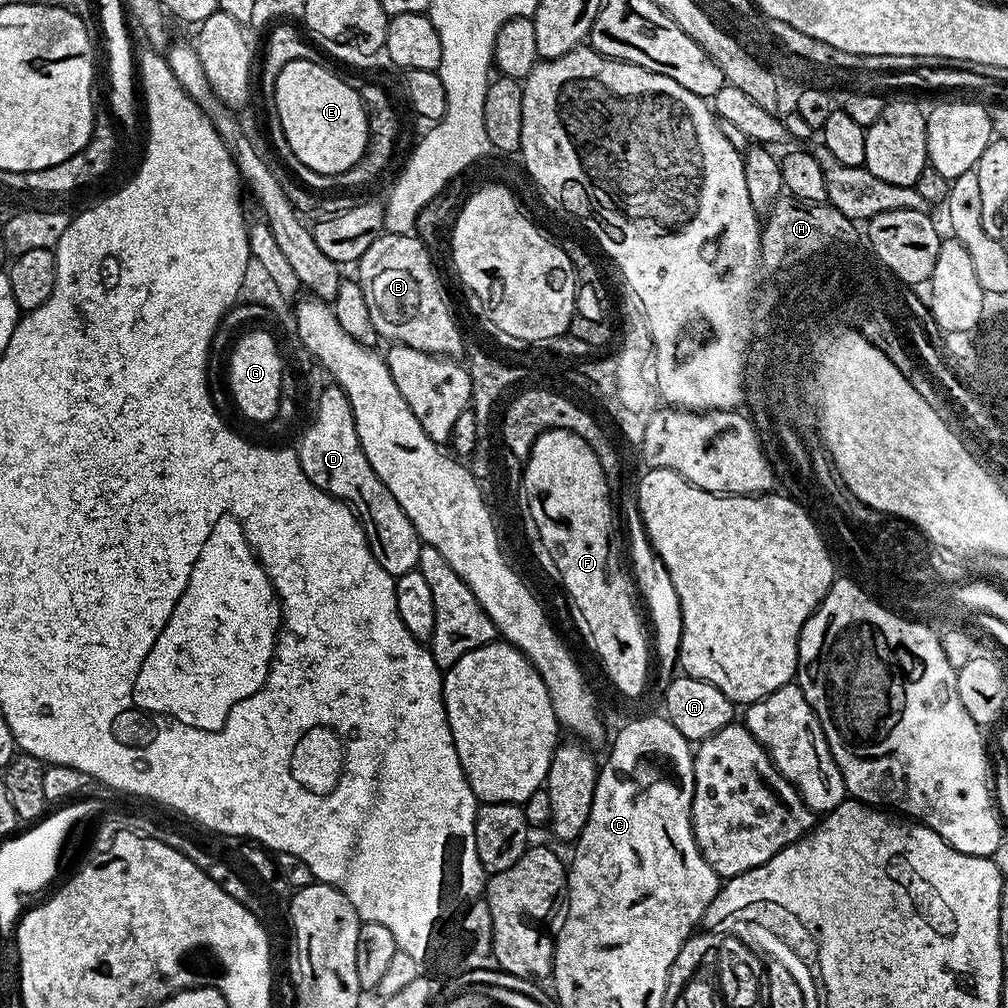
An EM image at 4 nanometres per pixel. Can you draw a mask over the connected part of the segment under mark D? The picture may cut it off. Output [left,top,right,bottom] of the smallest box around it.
[298,386,422,577]

